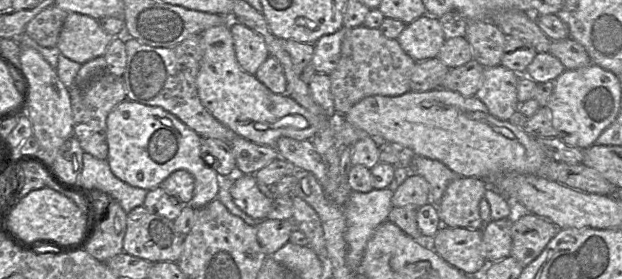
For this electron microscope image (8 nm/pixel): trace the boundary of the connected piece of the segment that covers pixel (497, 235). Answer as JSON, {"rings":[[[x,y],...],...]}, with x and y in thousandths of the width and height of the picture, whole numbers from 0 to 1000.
{"rings":[[[823,781],[788,792],[775,817],[775,903],[783,943],[820,918]]]}

